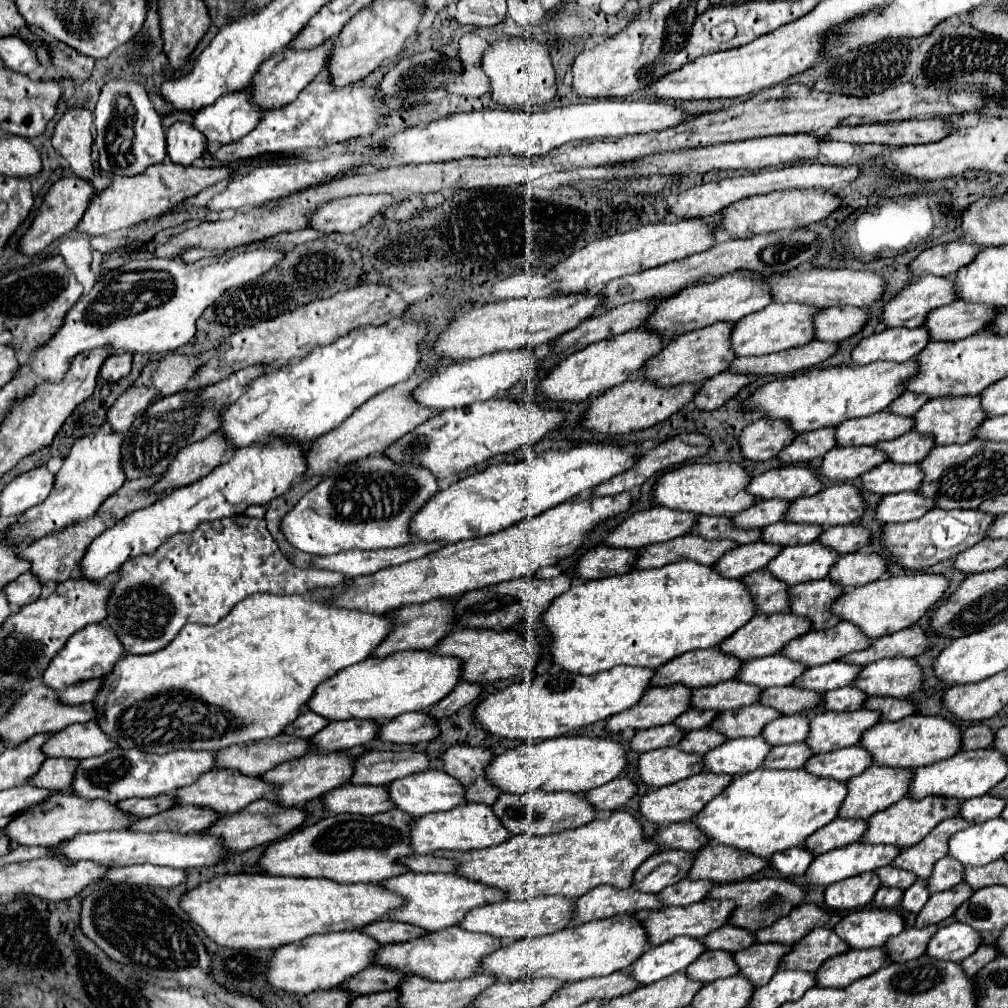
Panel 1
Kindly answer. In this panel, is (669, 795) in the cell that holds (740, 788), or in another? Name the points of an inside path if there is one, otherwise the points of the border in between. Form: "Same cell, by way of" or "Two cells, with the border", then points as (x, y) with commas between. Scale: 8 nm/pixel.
Two cells, with the border (693, 820), (693, 817), (696, 817), (706, 807), (706, 804), (709, 804), (716, 796), (719, 796), (732, 783), (733, 777)

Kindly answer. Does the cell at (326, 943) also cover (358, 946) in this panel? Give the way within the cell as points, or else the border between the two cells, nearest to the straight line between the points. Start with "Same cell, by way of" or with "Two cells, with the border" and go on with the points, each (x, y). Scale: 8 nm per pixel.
Same cell, by way of (348, 940)

